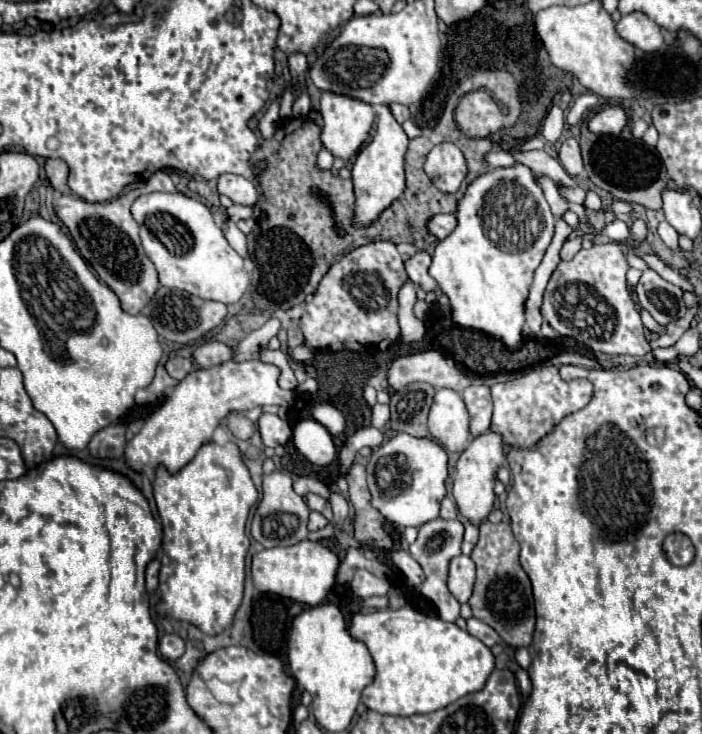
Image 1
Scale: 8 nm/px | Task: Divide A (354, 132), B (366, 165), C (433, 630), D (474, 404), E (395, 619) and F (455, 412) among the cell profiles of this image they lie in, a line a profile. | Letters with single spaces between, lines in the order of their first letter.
A
B
C E
D
F

